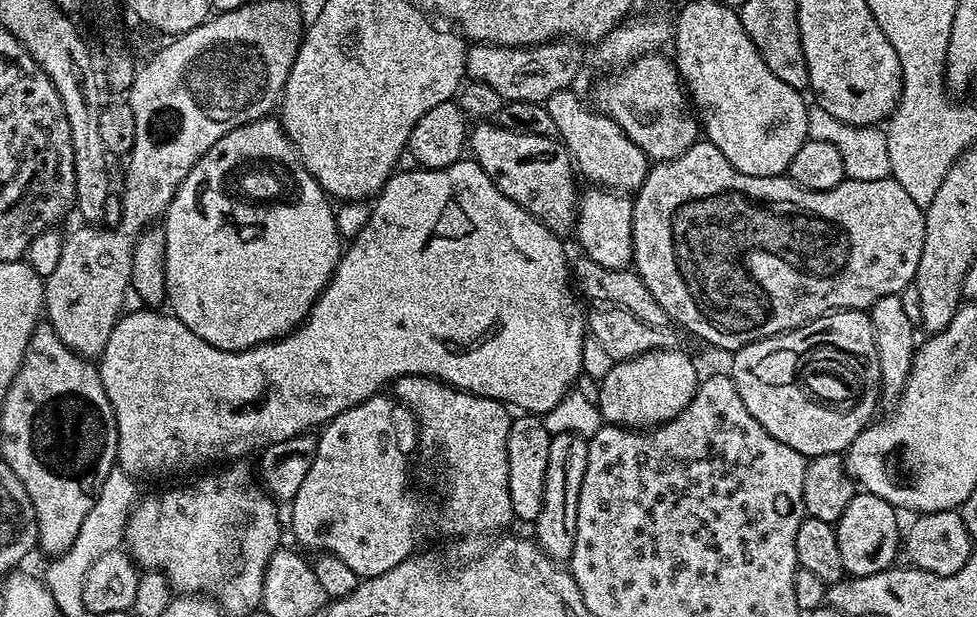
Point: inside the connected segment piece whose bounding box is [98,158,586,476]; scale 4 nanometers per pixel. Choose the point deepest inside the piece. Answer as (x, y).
(449, 279)

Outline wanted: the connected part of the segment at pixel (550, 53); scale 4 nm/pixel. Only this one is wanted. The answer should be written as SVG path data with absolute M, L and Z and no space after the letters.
M571 38L549 40L546 44L529 44L522 48L511 48L505 44L473 43L466 52L466 76L468 80L486 82L494 86L504 101L525 100L544 104L550 94L569 89L580 76L584 64L585 49Z

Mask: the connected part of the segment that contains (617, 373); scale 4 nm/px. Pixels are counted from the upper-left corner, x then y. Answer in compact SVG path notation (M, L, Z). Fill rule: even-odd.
M679 347L655 348L653 352L629 360L615 361L612 369L599 377L598 405L603 419L617 428L647 430L682 414L694 398L702 376L696 373L695 362L680 351Z

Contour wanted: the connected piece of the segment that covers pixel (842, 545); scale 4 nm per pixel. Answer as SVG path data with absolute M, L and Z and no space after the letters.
M860 490L854 498L850 498L850 506L846 506L842 518L834 526L838 538L838 550L842 554L842 566L849 577L878 574L897 563L896 552L898 556L902 548L902 524L900 528L900 520L896 516L899 516L897 509L893 508L890 502L869 492Z

